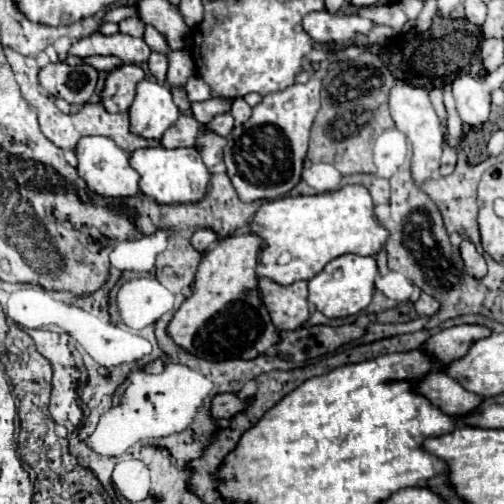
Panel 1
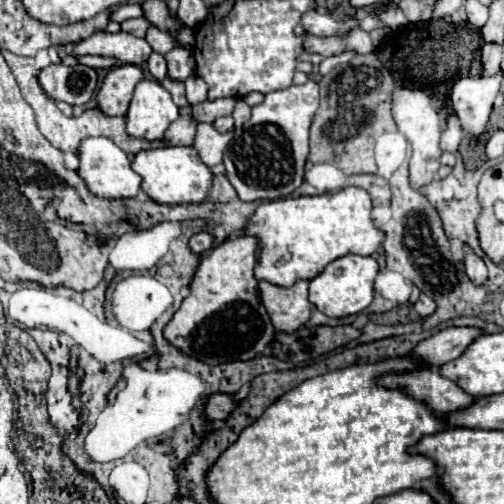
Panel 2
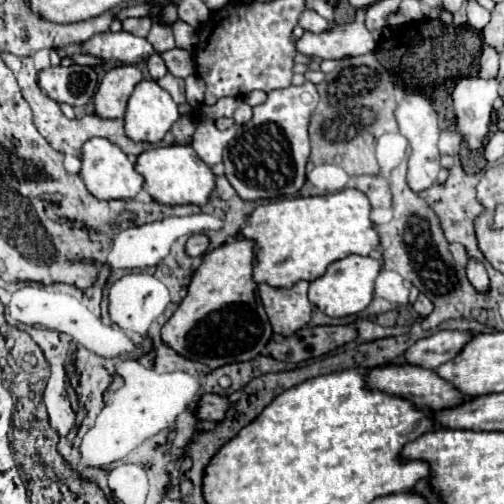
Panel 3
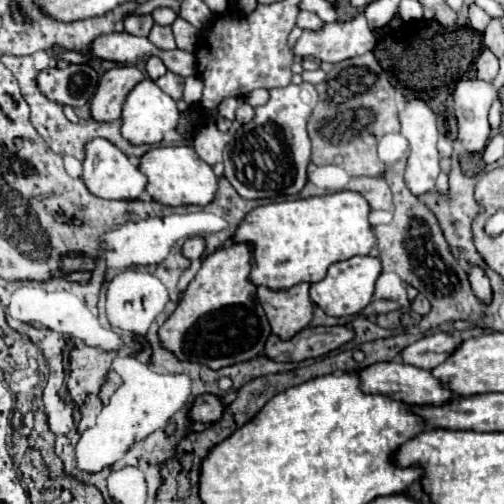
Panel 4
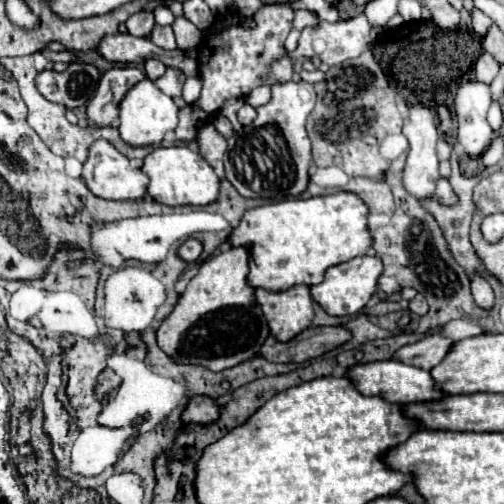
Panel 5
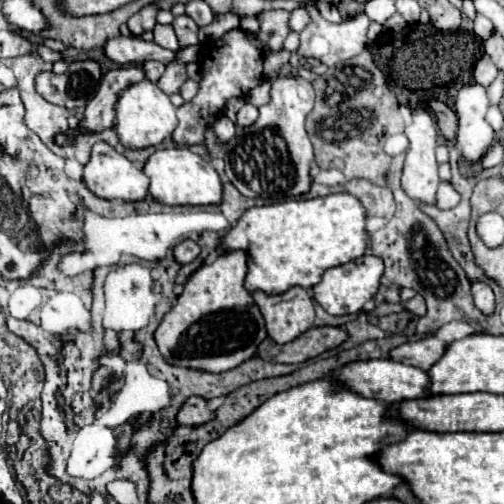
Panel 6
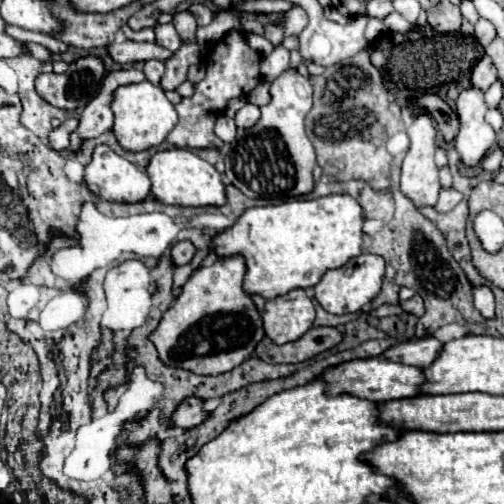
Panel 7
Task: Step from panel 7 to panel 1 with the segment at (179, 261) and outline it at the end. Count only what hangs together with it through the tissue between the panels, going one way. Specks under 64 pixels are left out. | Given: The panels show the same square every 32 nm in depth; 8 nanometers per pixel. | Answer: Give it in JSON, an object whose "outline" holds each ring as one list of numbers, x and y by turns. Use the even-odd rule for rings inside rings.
{"outline":[[200,228,192,236,192,246,200,252,206,252,210,246,214,246,218,240,218,234,212,228]]}

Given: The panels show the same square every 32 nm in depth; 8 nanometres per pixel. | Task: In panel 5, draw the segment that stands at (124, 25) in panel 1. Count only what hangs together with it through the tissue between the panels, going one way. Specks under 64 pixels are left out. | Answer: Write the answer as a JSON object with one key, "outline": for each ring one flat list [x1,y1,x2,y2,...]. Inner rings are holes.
{"outline":[[138,12,126,20,126,30,132,36,148,36,152,28,154,28,152,12]]}

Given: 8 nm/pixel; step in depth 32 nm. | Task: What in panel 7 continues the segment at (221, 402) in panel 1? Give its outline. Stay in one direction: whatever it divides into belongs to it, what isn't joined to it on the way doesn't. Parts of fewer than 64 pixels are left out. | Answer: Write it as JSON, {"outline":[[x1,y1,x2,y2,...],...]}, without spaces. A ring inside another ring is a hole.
{"outline":[[186,398,178,410,174,412,172,416,172,422,174,426,180,426,180,428,194,428,198,424,202,424,210,414,204,410,204,402,200,398]]}

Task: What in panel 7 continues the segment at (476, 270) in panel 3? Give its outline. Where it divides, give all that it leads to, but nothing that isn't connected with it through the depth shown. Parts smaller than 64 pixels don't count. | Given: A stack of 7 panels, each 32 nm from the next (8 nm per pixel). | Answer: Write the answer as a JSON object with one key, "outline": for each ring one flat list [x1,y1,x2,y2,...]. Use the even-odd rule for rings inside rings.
{"outline":[[472,286,472,294,474,294,474,306,480,310,480,314,484,318,492,318,494,316,494,294,488,286]]}

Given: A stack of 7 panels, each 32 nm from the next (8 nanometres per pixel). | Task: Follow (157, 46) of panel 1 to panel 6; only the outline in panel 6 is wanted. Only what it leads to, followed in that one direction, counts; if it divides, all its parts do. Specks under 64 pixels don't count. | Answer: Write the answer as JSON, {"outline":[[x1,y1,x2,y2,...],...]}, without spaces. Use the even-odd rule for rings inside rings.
{"outline":[[156,24,156,28,152,30,152,34,154,34,154,42,156,42,158,46,168,48,168,50,178,50,178,48,180,48,180,46,178,46,178,40,174,38,172,26,160,26,160,24]]}

